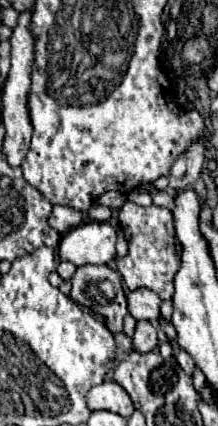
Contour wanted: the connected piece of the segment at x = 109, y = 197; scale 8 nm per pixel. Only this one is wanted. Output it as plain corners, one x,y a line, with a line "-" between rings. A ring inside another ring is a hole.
109,191
98,198
97,204
115,209
122,207
126,201
126,195
118,191

